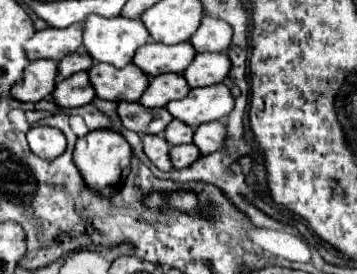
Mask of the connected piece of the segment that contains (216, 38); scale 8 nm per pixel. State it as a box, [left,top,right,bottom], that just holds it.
[190,16,232,52]

